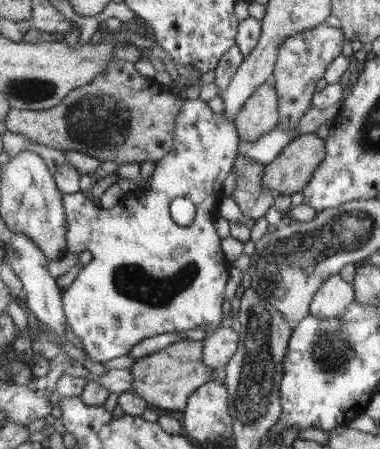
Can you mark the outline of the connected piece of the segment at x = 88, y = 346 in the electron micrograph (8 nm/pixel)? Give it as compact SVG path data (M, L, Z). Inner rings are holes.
M184 97L180 113L178 113L175 121L175 138L173 139L172 149L160 161L155 163L155 171L150 177L149 186L146 187L146 192L142 192L144 198L128 198L126 196L126 214L124 214L124 206L120 206L120 204L110 210L95 207L92 199L88 199L86 195L79 190L73 193L63 193L63 204L66 219L68 219L68 229L65 236L66 248L72 253L91 252L92 257L92 260L87 265L83 265L75 281L73 281L67 289L62 291L63 311L67 323L70 325L70 330L80 338L86 355L88 355L93 362L103 364L106 361L124 356L130 352L135 344L157 334L165 332L186 332L187 330L198 328L201 324L209 324L212 329L219 327L219 324L222 322L222 302L224 302L224 287L229 277L230 262L224 257L224 253L220 248L221 238L216 234L214 222L217 216L218 203L224 196L222 185L227 179L229 172L233 170L240 144L241 141L235 125L232 124L230 120L226 120L222 114L212 112L208 103L200 98L190 100ZM178 197L189 198L196 206L196 218L194 218L194 222L192 222L190 226L176 225L176 222L172 221L169 214L171 202Z

